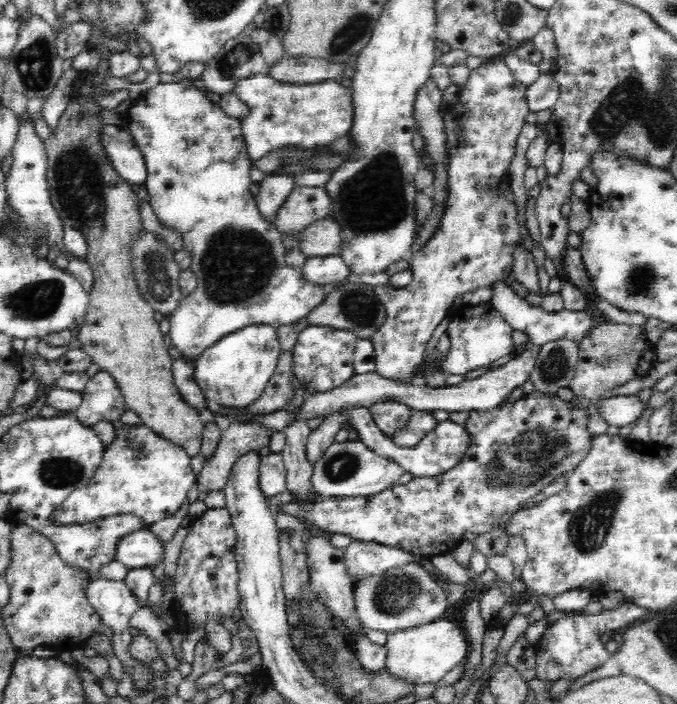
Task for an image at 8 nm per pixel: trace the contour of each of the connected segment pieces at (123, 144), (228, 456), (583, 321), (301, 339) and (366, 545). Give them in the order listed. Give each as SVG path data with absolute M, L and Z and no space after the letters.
M106 124L101 128L101 143L120 179L130 185L145 185L148 174L145 158L127 128Z
M232 423L222 427L220 442L214 454L204 460L195 482L200 492L220 492L227 485L234 463L240 456L269 446L273 431L258 423Z
M506 280L496 282L496 284L490 286L490 288L493 290L493 297L491 298L493 307L506 319L506 322L513 327L513 330L522 330L524 334L527 334L529 345L540 346L551 340L561 338L579 342L579 340L582 340L582 338L587 335L590 327L597 325L601 319L599 316L591 316L591 314L585 310L571 311L563 308L557 313L545 312L541 306L535 307L528 303L526 299L522 299L516 295L511 287L506 285Z
M308 325L306 329L301 330L291 353L293 378L300 383L304 396L340 388L355 376L353 352L358 339L350 330L338 330L331 326Z
M361 540L352 541L344 550L344 564L348 576L353 580L353 588L355 583L362 578L370 578L370 576L384 574L386 570L394 568L394 566L404 566L408 562L417 562L422 565L425 557L417 557L410 553L404 552L399 548L384 546L383 544L376 544L374 542L362 542Z

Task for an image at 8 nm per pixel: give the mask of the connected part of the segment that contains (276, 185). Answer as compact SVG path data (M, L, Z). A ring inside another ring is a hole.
M268 175L259 183L259 193L255 196L258 212L268 222L274 222L274 214L286 202L295 187L294 178L286 175Z

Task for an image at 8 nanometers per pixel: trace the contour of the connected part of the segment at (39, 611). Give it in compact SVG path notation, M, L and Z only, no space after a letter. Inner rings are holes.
M12 522L10 554L9 565L4 572L5 581L10 589L10 598L7 605L2 607L1 619L6 634L9 634L20 656L29 657L36 646L48 647L59 656L62 652L71 652L74 647L81 645L90 636L101 634L99 626L103 624L102 619L84 595L86 584L92 578L88 573L82 572L82 569L64 563L49 538L26 524Z

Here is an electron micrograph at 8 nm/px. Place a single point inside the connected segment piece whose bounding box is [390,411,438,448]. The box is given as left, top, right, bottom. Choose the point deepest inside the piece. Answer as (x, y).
(421, 423)

